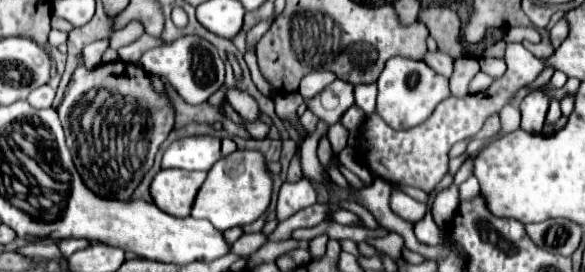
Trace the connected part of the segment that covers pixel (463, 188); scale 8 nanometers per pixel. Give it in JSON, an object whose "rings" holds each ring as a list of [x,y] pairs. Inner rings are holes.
{"rings":[[[470,175],[462,185],[460,185],[460,201],[464,199],[472,199],[474,195],[480,193],[480,187],[478,187],[478,179],[474,175]]]}

